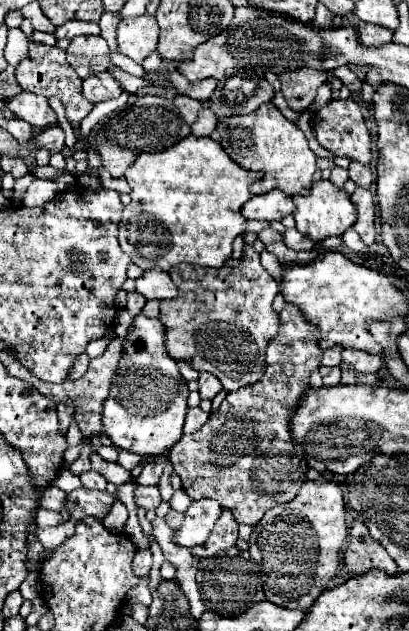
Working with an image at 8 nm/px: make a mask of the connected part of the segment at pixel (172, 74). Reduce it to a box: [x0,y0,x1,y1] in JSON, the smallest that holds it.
[168,68,216,100]

